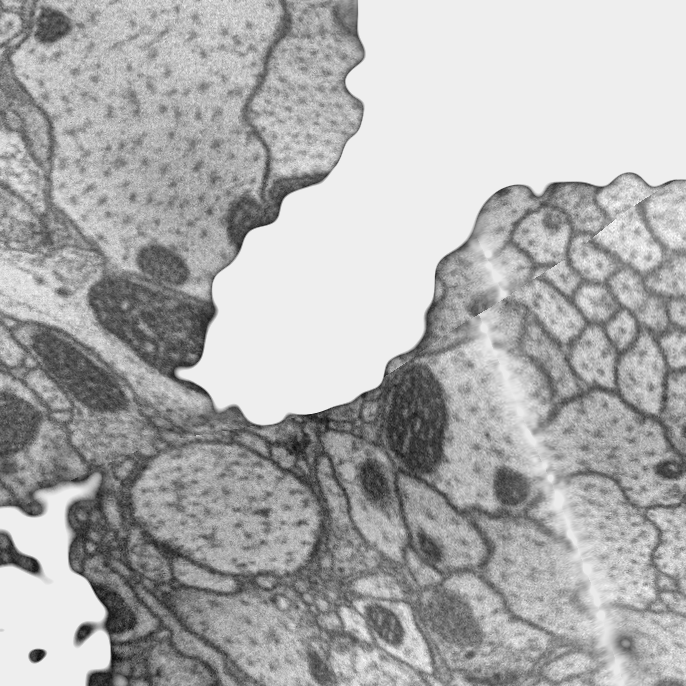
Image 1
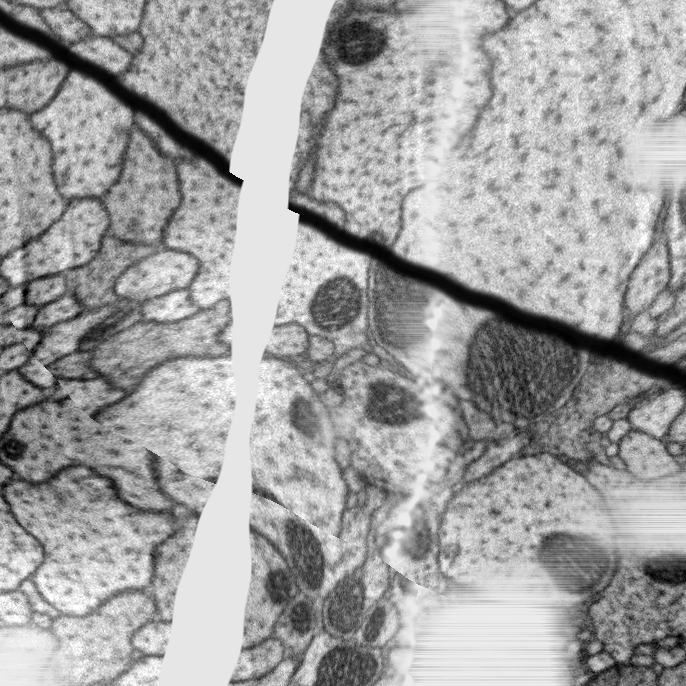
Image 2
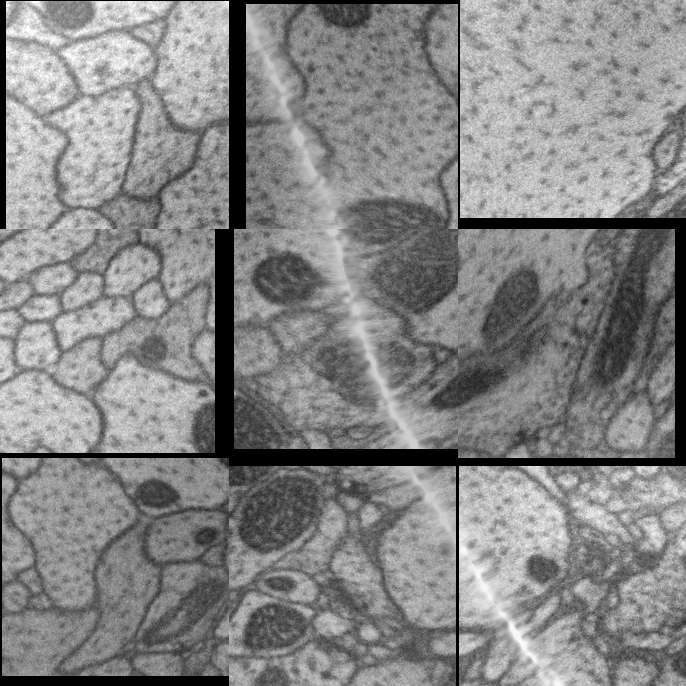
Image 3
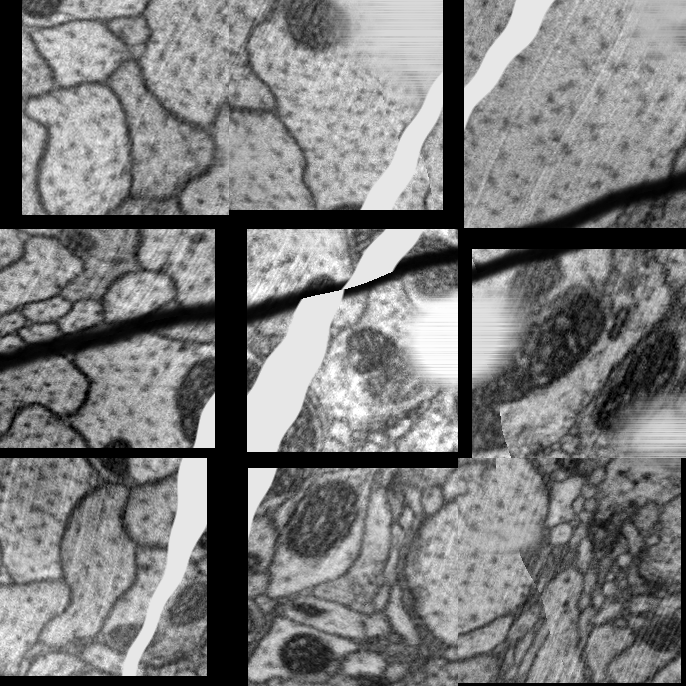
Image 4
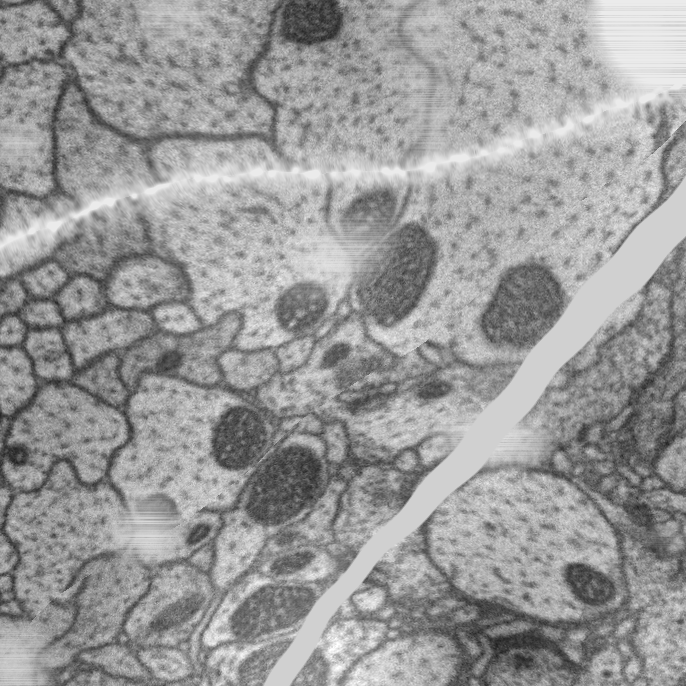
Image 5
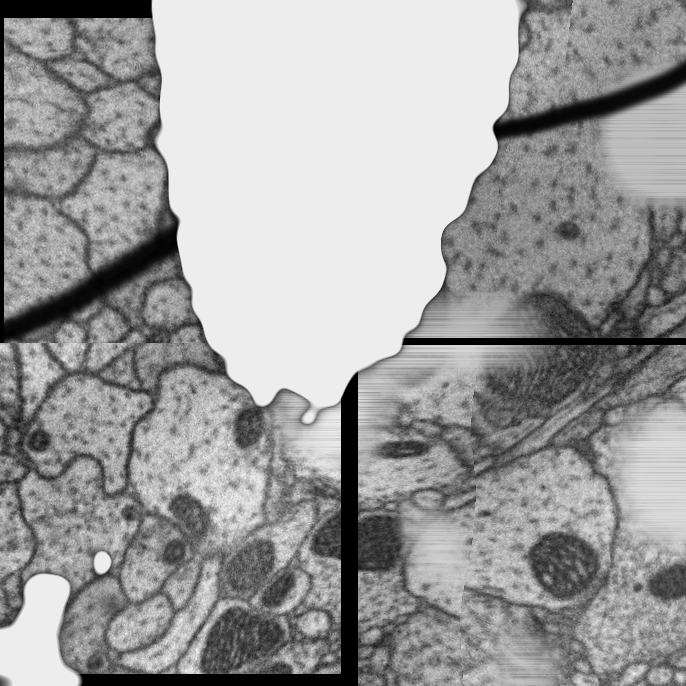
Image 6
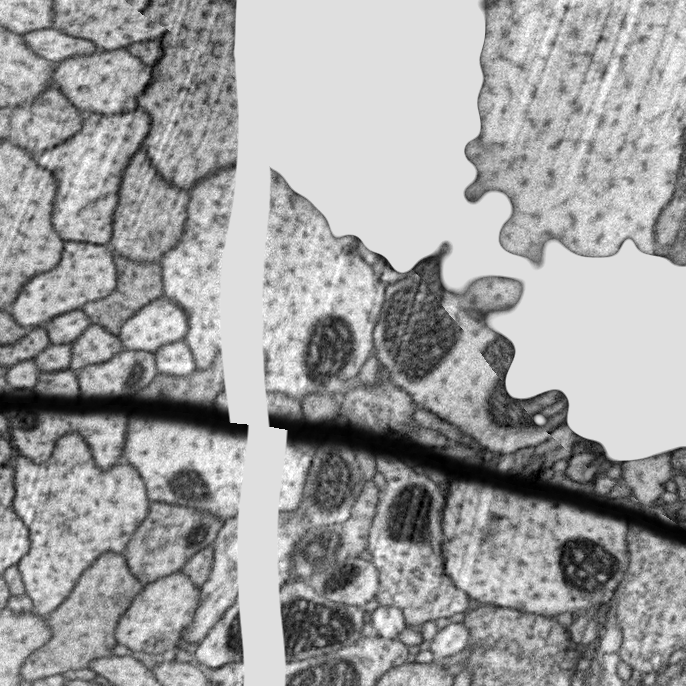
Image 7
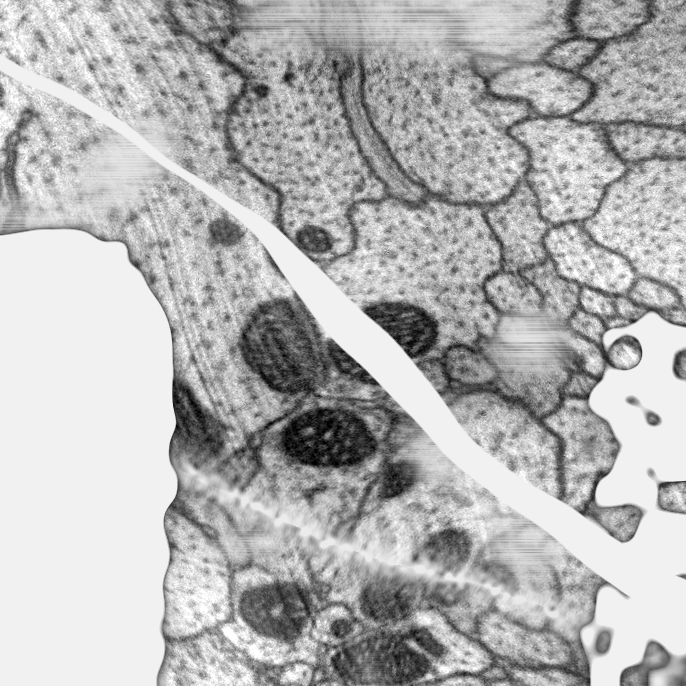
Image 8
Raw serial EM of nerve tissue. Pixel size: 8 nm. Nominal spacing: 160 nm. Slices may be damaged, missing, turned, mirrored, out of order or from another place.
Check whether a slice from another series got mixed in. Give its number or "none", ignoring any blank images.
none

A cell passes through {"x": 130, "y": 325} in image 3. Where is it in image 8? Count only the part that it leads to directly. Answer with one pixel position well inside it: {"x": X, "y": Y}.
{"x": 534, "y": 376}

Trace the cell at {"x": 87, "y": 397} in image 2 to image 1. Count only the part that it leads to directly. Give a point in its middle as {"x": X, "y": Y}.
{"x": 608, "y": 438}

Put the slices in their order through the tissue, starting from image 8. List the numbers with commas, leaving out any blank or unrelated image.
8, 2, 6, 7, 5, 3, 4, 1

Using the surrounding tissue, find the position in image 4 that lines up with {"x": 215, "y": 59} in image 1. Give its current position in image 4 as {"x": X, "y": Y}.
{"x": 472, "y": 61}

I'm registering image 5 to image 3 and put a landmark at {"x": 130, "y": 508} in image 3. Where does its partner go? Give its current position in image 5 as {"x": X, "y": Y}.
{"x": 119, "y": 517}

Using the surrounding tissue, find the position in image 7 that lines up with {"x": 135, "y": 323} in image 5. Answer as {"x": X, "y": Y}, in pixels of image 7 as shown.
{"x": 138, "y": 357}

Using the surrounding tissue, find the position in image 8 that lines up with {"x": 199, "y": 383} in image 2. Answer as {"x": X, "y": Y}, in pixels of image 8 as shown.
{"x": 512, "y": 412}

